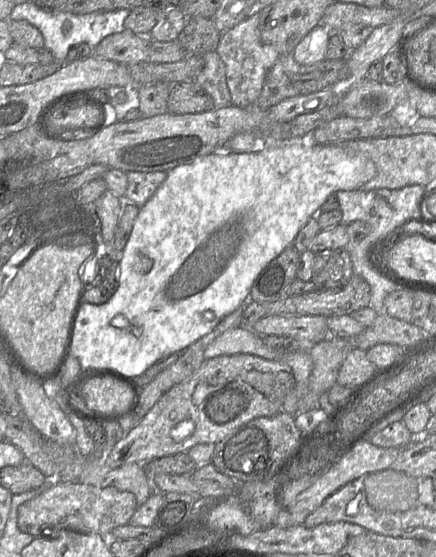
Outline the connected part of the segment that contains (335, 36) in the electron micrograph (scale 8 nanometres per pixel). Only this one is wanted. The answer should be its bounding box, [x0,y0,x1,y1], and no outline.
[255,32,351,109]

